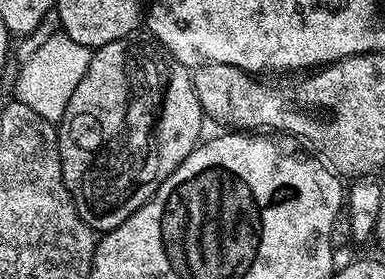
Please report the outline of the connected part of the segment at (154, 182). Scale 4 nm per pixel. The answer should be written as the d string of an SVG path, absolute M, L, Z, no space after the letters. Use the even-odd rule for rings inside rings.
M132 37L120 38L111 44L103 44L93 50L91 64L87 64L87 72L83 76L83 80L79 80L79 88L75 88L75 96L71 96L71 100L67 104L67 112L61 117L57 126L59 160L61 161L65 187L73 197L73 203L79 216L95 232L113 230L119 224L123 224L123 220L127 220L144 202L148 202L152 198L154 192L163 184L163 180L167 180L167 176L171 176L171 172L175 172L175 168L179 168L179 164L183 164L183 160L187 160L187 156L203 138L201 135L203 108L199 104L199 96L193 87L193 75L190 67L183 65L179 60L175 60L175 56L156 41L133 41Z

